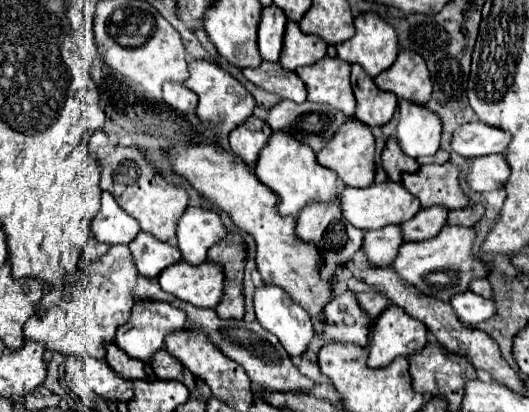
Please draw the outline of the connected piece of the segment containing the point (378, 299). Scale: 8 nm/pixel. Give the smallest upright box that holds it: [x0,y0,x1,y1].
[356,292,388,318]

